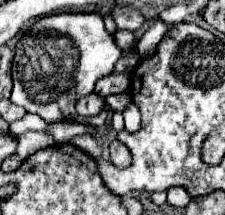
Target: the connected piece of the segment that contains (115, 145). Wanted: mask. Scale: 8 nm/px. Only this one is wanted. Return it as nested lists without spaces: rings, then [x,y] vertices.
[[[113,139],[109,143],[109,157],[111,157],[111,163],[119,169],[129,167],[129,163],[131,163],[131,151],[127,151],[127,145],[123,145],[117,139]]]

